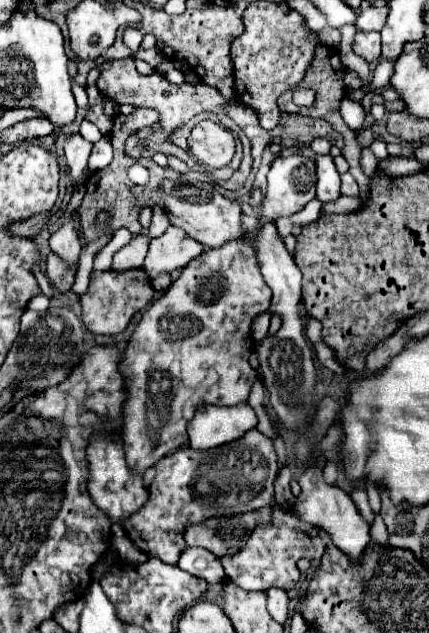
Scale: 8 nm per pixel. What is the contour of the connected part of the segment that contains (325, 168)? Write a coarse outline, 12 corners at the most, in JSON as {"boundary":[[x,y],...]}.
{"boundary":[[319,155],[317,199],[335,201],[339,173],[329,155]]}

